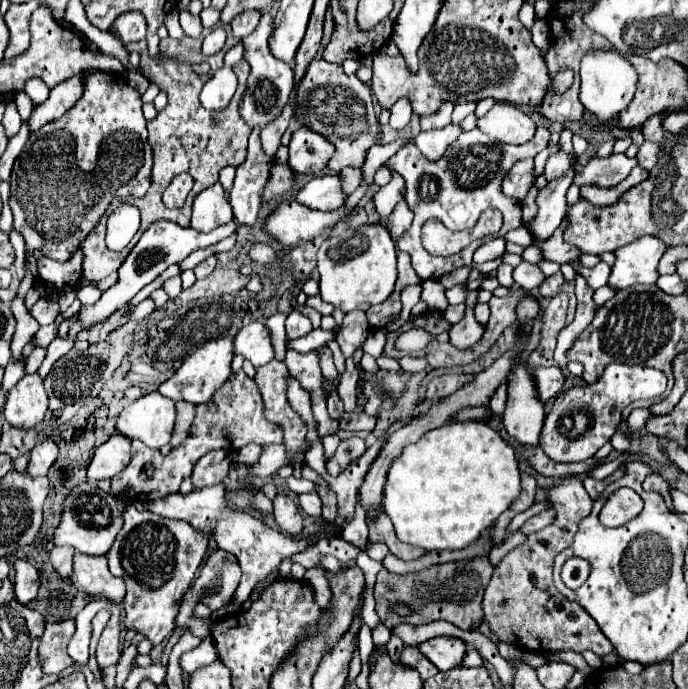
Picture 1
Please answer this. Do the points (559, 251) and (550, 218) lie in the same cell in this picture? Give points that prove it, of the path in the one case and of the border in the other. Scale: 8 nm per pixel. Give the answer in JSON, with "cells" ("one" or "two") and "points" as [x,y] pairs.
{"cells":"two","points":[[534,238],[545,240],[547,237],[550,237],[556,231],[556,228],[558,228],[558,226],[563,222],[563,219],[567,217]]}

